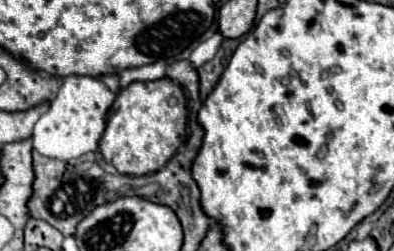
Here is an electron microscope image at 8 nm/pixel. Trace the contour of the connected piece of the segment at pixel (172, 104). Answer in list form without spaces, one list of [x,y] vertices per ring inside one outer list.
[[[173,79],[137,81],[123,87],[107,115],[99,151],[123,175],[149,175],[165,167],[187,139],[187,97]]]

